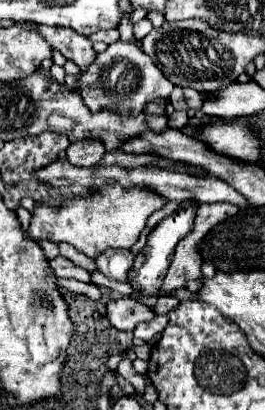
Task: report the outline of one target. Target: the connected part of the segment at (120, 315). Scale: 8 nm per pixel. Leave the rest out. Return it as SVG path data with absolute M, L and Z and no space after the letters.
M125 297L125 299L117 299L117 301L111 301L107 305L107 319L111 321L111 325L115 329L121 329L121 331L133 331L139 323L145 323L145 321L151 321L157 313L153 309L149 309L147 305L143 303L137 303L135 299L131 297Z

